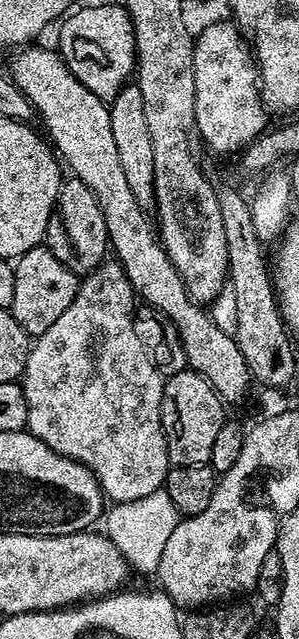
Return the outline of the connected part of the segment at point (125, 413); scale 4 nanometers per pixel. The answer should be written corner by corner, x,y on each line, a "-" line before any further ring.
111,259
99,265
98,268
86,274
80,280
77,295
73,299
73,303
69,303
65,315
61,315
61,319
57,319
57,323
53,323
53,327
49,327
49,331
45,331
40,337
34,338
31,353
27,357
27,366
21,378
25,399
29,403
29,419
27,420
26,432
33,434
37,439
41,439
49,447
53,447
53,451
57,451
74,461
80,461
86,469
90,469
99,481
99,488
103,490
104,498
111,503
145,499
145,495
153,495
153,491
164,488
169,468
165,435
161,423
161,395
163,394
165,378
163,374
157,371
157,367
149,359
145,347
141,347
141,339
135,330
136,308
136,291
129,283
123,266
119,264
118,260

